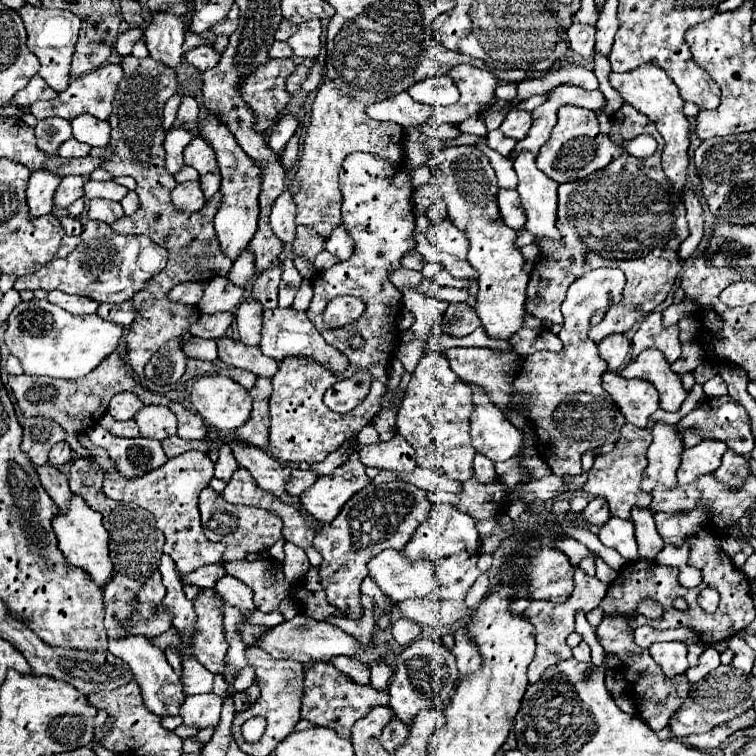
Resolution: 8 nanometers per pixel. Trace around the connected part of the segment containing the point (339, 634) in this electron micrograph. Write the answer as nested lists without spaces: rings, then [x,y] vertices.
[[[298,613],[292,621],[284,621],[272,629],[268,629],[262,637],[256,639],[256,647],[264,649],[266,653],[270,653],[274,659],[292,659],[292,661],[300,661],[300,663],[308,663],[308,661],[328,661],[332,657],[338,655],[348,655],[348,657],[358,657],[364,663],[374,663],[378,659],[382,659],[386,653],[390,653],[388,645],[370,645],[370,647],[362,647],[354,637],[346,635],[342,629],[338,629],[336,625],[330,625],[326,621],[314,621],[308,615]]]

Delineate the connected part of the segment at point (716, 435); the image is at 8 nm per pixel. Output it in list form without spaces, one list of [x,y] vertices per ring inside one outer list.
[[[718,397],[712,399],[712,408],[710,400],[701,404],[698,408],[690,411],[688,415],[684,415],[676,427],[674,427],[680,435],[684,435],[684,431],[694,429],[702,439],[716,439],[716,441],[724,441],[728,445],[728,449],[732,449],[736,455],[748,455],[754,449],[754,437],[752,437],[752,429],[750,429],[750,421],[748,415],[744,411],[744,407],[740,407],[740,403],[732,401],[730,397]]]

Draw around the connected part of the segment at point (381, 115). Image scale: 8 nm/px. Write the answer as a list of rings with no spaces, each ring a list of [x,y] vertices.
[[[404,91],[390,99],[370,105],[366,109],[366,113],[368,113],[368,117],[372,117],[376,121],[392,121],[402,127],[410,127],[410,125],[422,125],[426,121],[426,117],[432,113],[432,107],[424,105],[424,103],[416,103]]]

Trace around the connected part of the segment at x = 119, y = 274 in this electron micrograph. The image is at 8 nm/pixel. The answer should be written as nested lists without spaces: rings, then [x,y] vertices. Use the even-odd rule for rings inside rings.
[[[88,221],[84,231],[82,231],[82,241],[80,245],[66,257],[66,259],[54,259],[46,263],[40,271],[34,275],[24,275],[18,277],[14,289],[24,291],[24,289],[58,289],[70,295],[82,295],[88,297],[96,303],[122,303],[132,299],[136,291],[144,287],[144,283],[158,273],[164,263],[168,261],[168,251],[156,243],[142,243],[142,237],[134,235],[120,235],[112,231],[110,225],[102,221]],[[150,253],[150,269],[144,269],[148,265],[142,265],[142,255]]]

